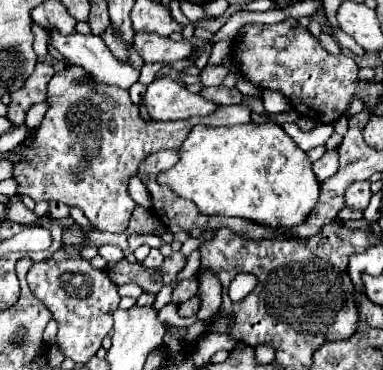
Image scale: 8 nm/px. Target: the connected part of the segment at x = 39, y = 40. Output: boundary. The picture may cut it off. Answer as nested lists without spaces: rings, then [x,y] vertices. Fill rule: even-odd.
[[[35,22],[32,23],[32,32],[34,32],[33,49],[37,56],[44,57],[48,52],[48,35]]]

